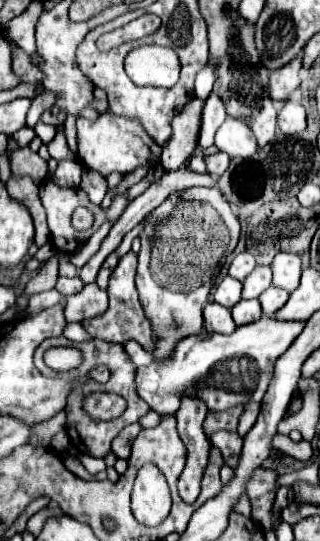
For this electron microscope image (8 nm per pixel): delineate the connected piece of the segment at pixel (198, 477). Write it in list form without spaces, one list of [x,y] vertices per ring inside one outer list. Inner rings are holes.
[[[190,397],[182,399],[182,405],[176,413],[178,433],[188,451],[186,467],[178,481],[180,493],[200,493],[200,481],[202,481],[202,475],[206,471],[208,457],[210,457],[210,443],[202,429],[206,413],[208,413],[206,405]]]

